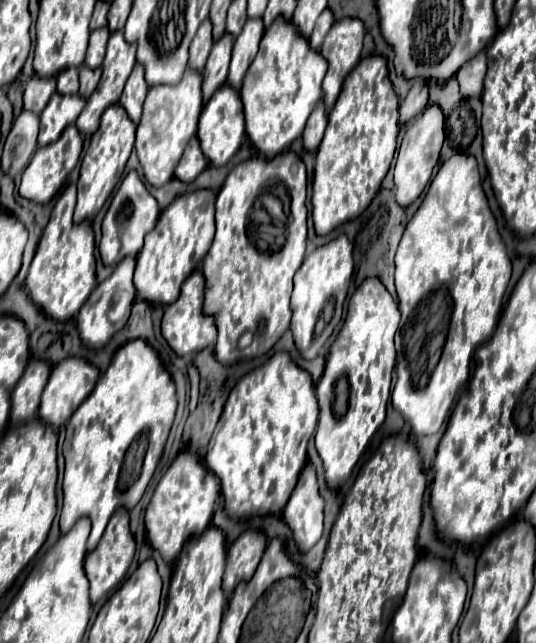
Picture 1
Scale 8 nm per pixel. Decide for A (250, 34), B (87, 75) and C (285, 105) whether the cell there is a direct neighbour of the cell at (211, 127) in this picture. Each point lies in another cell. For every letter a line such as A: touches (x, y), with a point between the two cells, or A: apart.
A: touches (232, 86)
B: apart
C: touches (243, 114)

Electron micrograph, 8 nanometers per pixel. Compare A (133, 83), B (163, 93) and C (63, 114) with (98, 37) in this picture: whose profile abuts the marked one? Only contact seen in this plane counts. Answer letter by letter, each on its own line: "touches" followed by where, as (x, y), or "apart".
A: apart
B: apart
C: apart

